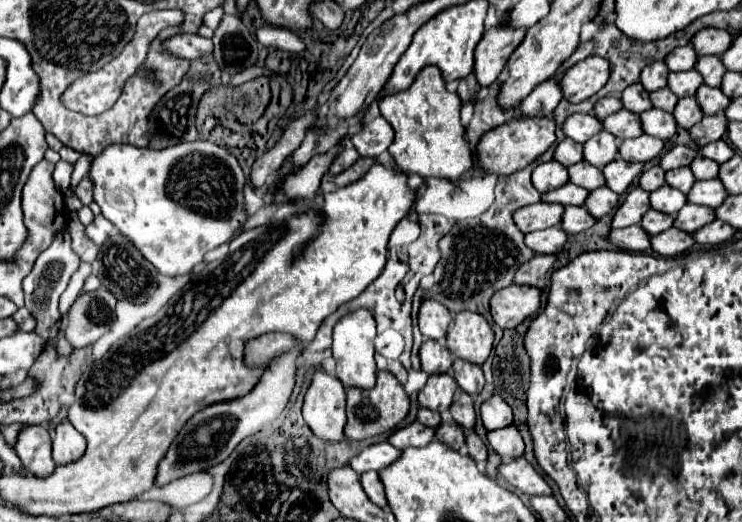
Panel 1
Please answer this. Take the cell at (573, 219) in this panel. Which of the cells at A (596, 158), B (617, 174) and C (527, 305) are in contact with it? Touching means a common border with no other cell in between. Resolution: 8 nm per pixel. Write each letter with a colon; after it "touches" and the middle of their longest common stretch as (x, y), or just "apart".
A: apart
B: apart
C: apart

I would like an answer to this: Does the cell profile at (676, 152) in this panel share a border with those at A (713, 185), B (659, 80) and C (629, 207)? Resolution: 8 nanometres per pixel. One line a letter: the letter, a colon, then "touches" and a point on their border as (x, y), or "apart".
A: apart
B: apart
C: apart

